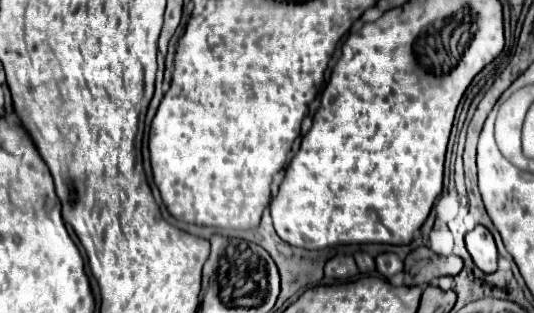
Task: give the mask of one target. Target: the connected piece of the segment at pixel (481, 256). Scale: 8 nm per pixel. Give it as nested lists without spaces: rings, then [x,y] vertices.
[[[477,225],[473,231],[465,235],[465,245],[475,265],[483,273],[497,271],[497,247],[495,247],[493,235],[483,225]]]

